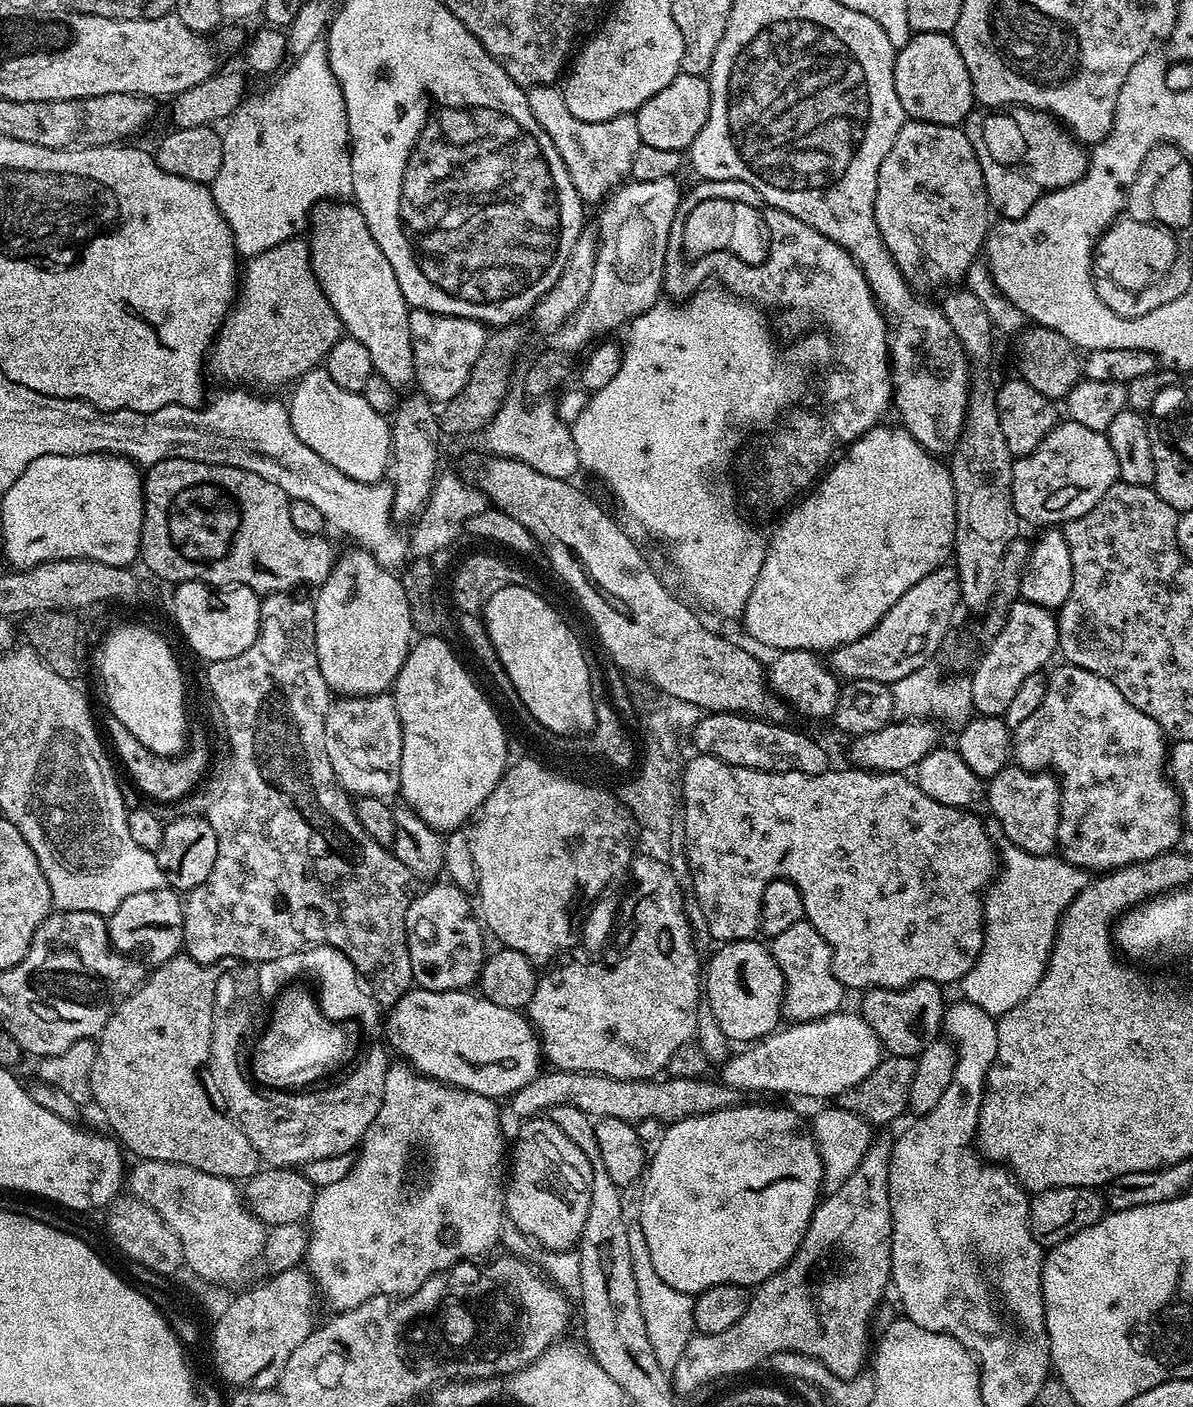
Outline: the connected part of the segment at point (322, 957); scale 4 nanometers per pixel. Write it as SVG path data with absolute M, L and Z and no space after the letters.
M315 944L306 946L302 951L294 951L286 954L283 958L272 959L257 965L257 974L254 974L254 981L257 995L273 1001L283 993L289 985L288 979L296 978L300 973L316 975L320 982L320 992L316 997L323 1014L332 1022L345 1024L355 1021L361 1031L374 1031L379 1022L381 1025L382 1010L372 995L362 985L356 967L340 950L328 944Z

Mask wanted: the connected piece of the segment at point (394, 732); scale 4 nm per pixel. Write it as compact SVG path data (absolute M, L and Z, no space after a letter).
M388 694L333 699L326 714L326 758L330 758L337 782L353 797L395 797L402 766L402 730L395 699Z

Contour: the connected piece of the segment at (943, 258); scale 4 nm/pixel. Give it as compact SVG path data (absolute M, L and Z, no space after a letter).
M909 119L905 122L902 130L898 130L898 138L894 138L894 146L890 146L890 154L886 154L886 158L882 158L882 166L878 170L878 190L874 198L874 218L878 222L878 230L882 234L882 242L886 246L886 250L890 250L890 254L900 268L901 274L905 278L929 276L932 280L963 281L968 275L968 268L972 264L977 263L979 256L976 255L979 252L981 255L988 239L990 231L988 212L990 213L990 205L988 203L986 182L982 178L982 166L974 154L974 146L970 146L970 142L966 138L963 127L951 124L927 124L921 120L914 119Z

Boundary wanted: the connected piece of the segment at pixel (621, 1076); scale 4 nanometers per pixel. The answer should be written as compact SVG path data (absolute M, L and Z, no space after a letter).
M633 855L630 865L632 872L632 890L634 895L628 903L622 906L622 916L625 916L633 924L632 933L624 944L624 949L613 958L609 964L568 964L561 972L552 972L549 976L541 975L536 982L534 998L530 998L526 1015L536 1029L536 1035L540 1037L543 1055L553 1069L561 1072L593 1072L619 1080L651 1080L659 1077L665 1071L670 1062L670 1054L678 1050L678 1046L689 1043L696 1036L696 1019L698 1010L702 1006L702 956L693 940L691 927L688 925L687 916L684 913L685 894L674 878L671 868L667 863L658 858L646 855Z

